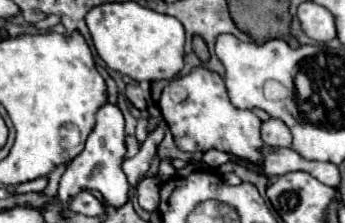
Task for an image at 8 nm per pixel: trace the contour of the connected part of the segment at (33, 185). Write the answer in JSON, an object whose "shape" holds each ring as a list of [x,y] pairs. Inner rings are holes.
{"shape":[[[36,178],[36,180],[32,180],[32,182],[26,182],[26,184],[20,184],[18,188],[16,188],[16,192],[18,194],[22,194],[22,192],[40,192],[40,190],[44,190],[46,188],[46,184],[48,184],[48,178]]]}

